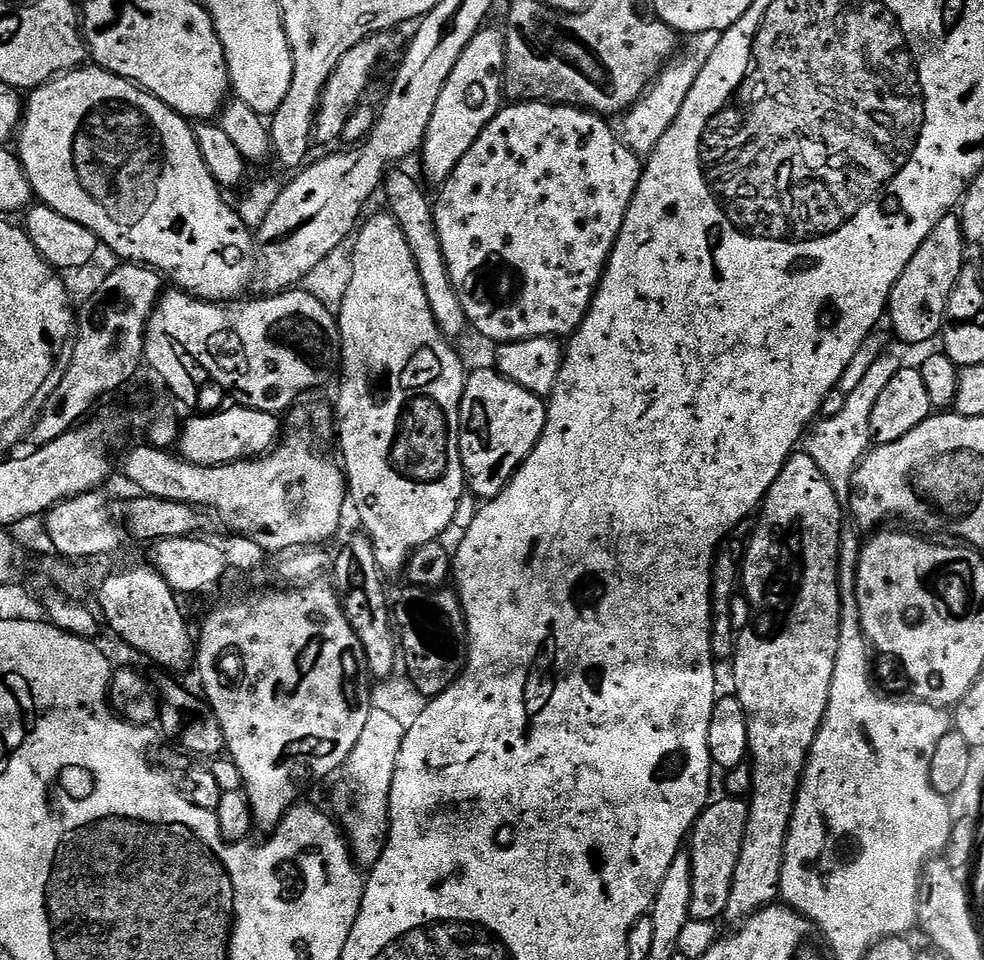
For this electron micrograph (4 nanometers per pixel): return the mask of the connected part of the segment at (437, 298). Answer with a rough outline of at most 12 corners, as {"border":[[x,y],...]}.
{"border":[[408,172],[382,185],[402,226],[434,322],[446,338],[469,327],[454,294],[430,196]]}

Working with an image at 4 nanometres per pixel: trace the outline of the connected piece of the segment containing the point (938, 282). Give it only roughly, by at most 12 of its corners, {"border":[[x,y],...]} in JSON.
{"border":[[959,215],[910,258],[886,320],[902,343],[941,335],[966,263]]}

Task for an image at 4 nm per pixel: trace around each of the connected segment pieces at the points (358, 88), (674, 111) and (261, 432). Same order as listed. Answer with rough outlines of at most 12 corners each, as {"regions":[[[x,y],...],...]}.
{"regions":[[[392,32],[342,54],[316,111],[317,145],[337,143],[376,67],[397,55]],[[673,59],[619,117],[621,142],[641,158],[670,130],[697,61]],[[225,408],[184,420],[179,455],[218,466],[272,451],[275,412]]]}

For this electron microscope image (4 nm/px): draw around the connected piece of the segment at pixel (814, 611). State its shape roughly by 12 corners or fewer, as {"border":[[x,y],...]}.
{"border":[[807,451],[742,556],[752,794],[725,921],[777,903],[838,658],[841,497]]}

